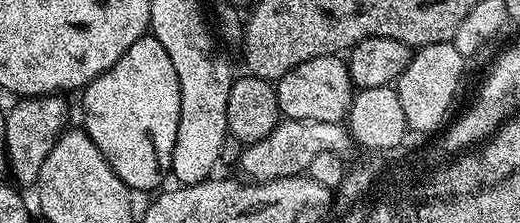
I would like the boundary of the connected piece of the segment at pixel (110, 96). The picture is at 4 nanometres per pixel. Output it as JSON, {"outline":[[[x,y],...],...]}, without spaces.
{"outline":[[[147,33],[137,39],[100,77],[81,92],[82,123],[86,135],[131,192],[154,193],[170,171],[170,158],[180,125],[180,81],[164,45]]]}

